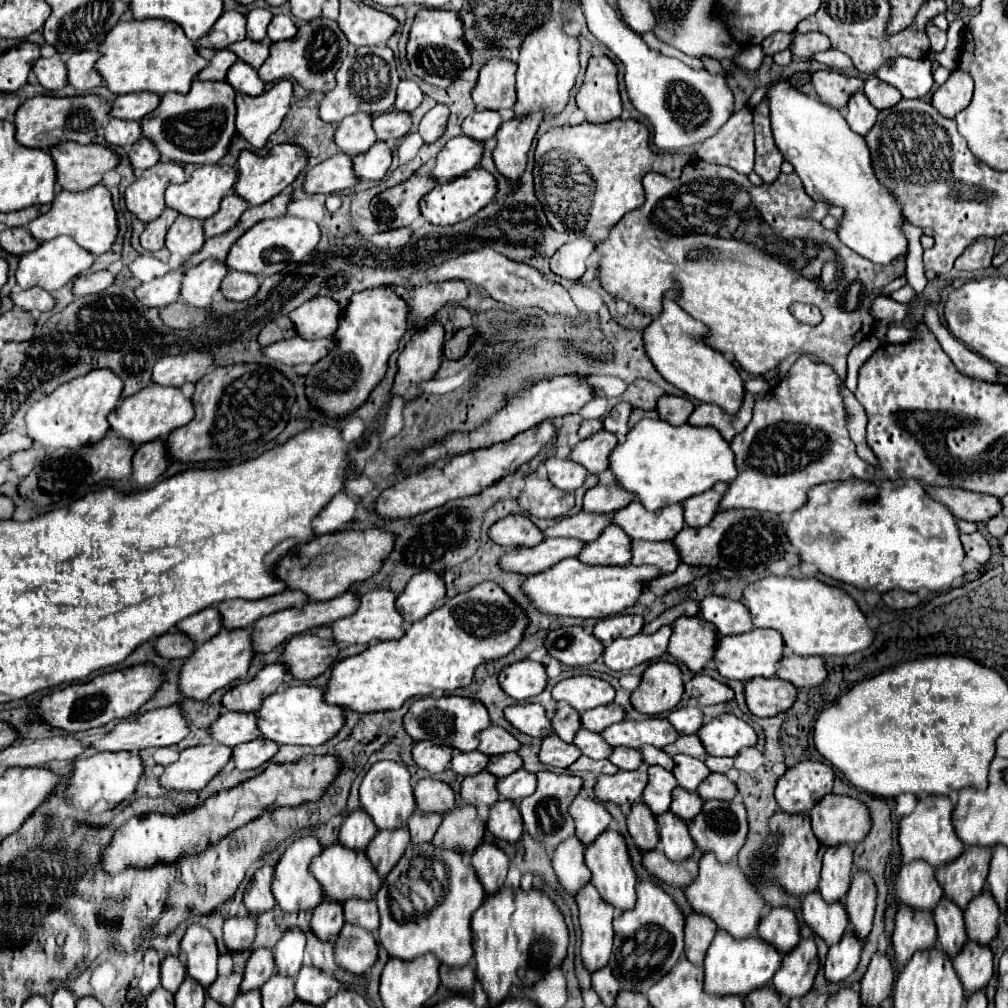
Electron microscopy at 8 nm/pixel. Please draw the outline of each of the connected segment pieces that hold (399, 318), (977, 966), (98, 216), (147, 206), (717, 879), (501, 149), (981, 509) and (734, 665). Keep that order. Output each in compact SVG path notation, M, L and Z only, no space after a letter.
M374 287L350 297L350 305L340 315L338 329L332 333L336 347L306 373L308 403L330 419L346 417L358 409L370 391L386 375L388 357L398 349L398 339L406 331L408 305L388 287Z
M968 941L952 965L968 993L984 989L992 979L992 951L984 945L972 945L972 941Z
M94 185L92 189L84 189L78 193L60 191L52 201L50 211L28 223L28 233L40 243L50 241L58 235L68 235L82 249L90 251L92 255L102 255L112 247L112 243L118 235L116 211L112 207L112 195L104 185Z
M156 163L126 189L126 209L140 221L150 223L164 211L164 191L172 183L184 183L188 177L178 163Z
M702 855L698 863L698 877L684 889L684 895L694 909L694 913L708 915L714 919L718 929L728 931L736 939L746 939L756 933L756 925L760 921L760 909L764 907L764 901L756 893L750 879L742 873L742 869L736 863L724 863L716 861L712 855Z
M524 117L524 121L504 121L496 133L496 149L492 159L496 169L506 177L512 189L518 189L526 169L526 157L542 117Z
M926 487L926 491L934 501L950 509L950 513L956 519L986 523L988 517L994 517L998 511L1002 511L1000 501L992 495L980 495L974 491L964 491L954 487L938 487L938 489Z
M752 629L748 633L740 635L728 635L718 639L716 651L714 651L714 663L716 671L726 679L738 679L748 681L754 677L772 677L776 673L776 665L782 657L782 637L774 629Z

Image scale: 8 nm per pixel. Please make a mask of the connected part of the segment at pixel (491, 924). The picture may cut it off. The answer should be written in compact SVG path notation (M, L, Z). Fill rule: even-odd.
M504 887L500 893L494 893L492 897L486 897L486 901L472 913L472 947L474 947L474 959L476 959L476 977L482 983L484 993L488 995L490 1007L496 1007L500 1001L508 997L510 987L530 987L544 973L550 969L560 967L560 963L566 957L568 947L568 929L564 923L562 913L558 907L542 893L532 889L530 893L524 893L522 889Z

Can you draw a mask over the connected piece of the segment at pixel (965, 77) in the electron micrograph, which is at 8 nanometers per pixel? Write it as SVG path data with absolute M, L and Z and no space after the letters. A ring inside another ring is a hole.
M956 69L950 73L948 81L938 87L932 95L932 105L948 119L954 119L954 115L958 111L962 111L970 99L972 99L972 89L974 89L974 81L970 77L970 73Z

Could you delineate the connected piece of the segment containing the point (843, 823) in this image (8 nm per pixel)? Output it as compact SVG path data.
M828 793L812 807L810 823L822 845L854 845L868 833L868 809L862 801Z

